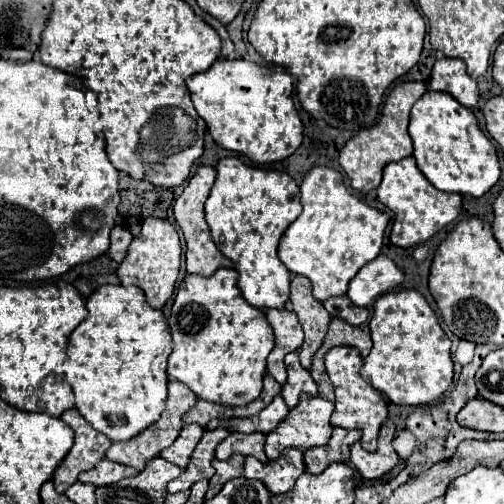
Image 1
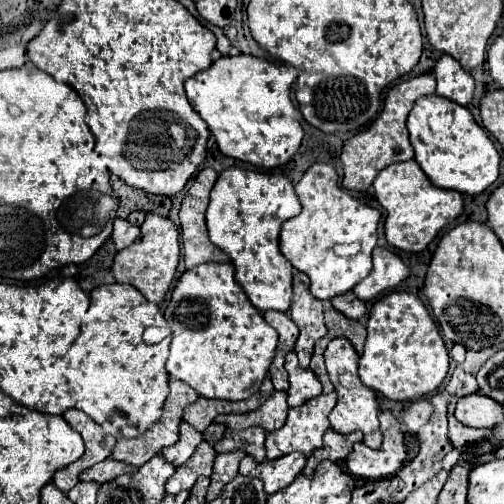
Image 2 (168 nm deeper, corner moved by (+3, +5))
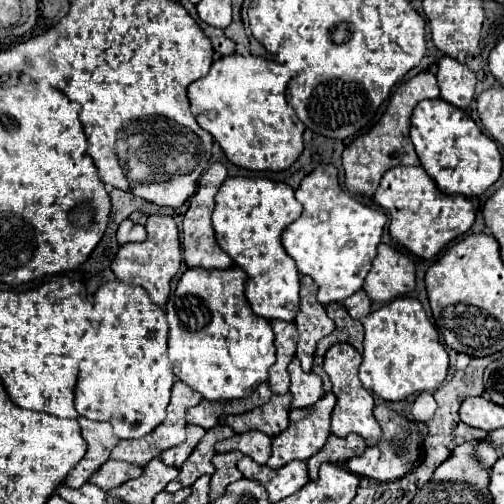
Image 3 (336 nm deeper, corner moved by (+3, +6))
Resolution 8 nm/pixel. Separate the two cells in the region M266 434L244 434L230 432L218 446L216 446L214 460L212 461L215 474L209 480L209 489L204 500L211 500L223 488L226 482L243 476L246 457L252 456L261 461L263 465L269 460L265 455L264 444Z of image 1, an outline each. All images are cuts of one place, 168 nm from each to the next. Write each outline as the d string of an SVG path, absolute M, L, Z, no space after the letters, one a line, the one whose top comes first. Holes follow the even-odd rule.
M230 432L218 446L216 446L214 459L229 460L233 454L241 454L244 457L252 456L261 461L263 465L269 460L265 455L264 444L266 442L266 434L254 433L244 434L240 432Z
M233 454L229 460L224 461L214 459L212 465L215 474L209 480L209 489L204 500L213 499L229 480L243 476L245 460L246 457L241 454Z

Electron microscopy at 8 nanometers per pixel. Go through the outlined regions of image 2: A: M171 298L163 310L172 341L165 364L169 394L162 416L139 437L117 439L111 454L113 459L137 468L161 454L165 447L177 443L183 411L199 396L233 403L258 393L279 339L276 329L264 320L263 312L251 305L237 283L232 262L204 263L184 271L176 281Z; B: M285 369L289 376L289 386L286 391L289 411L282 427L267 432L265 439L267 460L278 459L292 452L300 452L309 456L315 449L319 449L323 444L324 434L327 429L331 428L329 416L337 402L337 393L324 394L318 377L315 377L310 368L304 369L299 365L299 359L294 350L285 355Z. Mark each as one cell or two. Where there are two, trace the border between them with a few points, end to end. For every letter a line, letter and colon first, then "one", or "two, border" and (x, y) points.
A: two, border (169, 378), (183, 380), (199, 395)
B: two, border (322, 393), (315, 394), (298, 406), (289, 408)

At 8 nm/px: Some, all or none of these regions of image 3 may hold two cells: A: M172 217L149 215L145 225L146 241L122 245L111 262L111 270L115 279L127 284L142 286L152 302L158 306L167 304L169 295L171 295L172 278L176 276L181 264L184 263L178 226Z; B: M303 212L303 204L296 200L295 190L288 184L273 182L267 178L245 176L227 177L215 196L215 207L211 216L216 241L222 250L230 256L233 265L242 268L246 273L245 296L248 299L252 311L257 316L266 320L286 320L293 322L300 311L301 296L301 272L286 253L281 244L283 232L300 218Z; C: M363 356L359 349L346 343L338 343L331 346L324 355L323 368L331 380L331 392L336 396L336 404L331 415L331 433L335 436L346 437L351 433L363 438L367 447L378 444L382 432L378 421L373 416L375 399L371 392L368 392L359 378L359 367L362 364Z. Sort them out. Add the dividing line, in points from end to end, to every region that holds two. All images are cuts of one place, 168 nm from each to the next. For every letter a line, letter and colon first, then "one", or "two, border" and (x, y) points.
A: one
B: one
C: one

